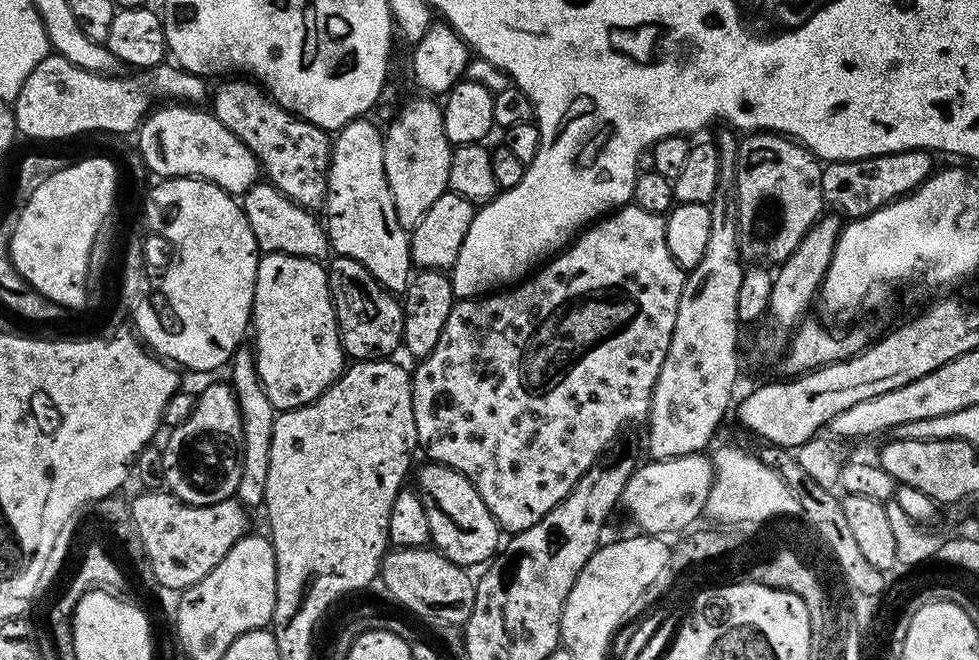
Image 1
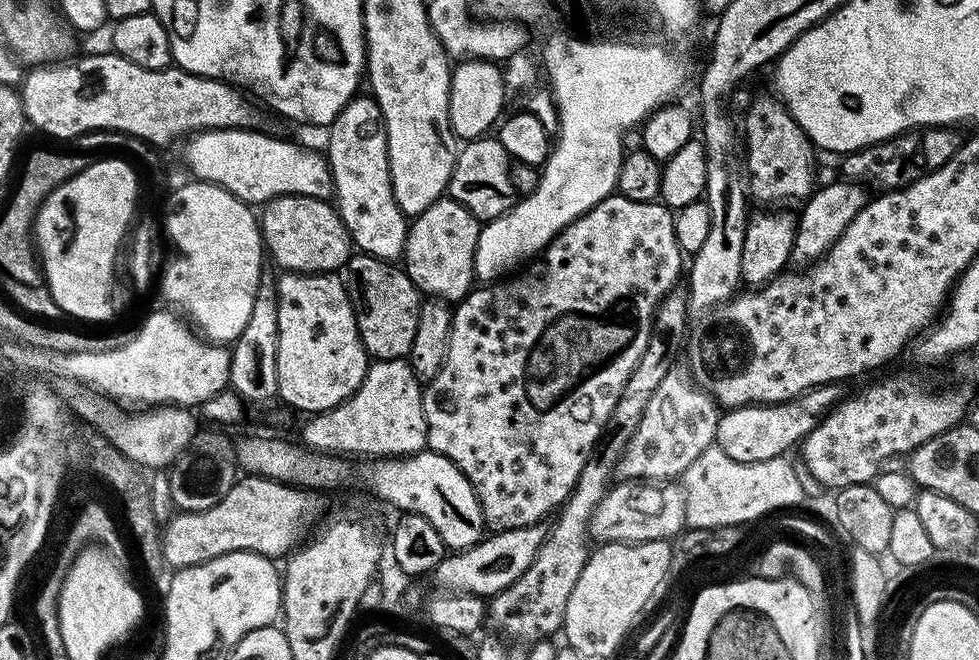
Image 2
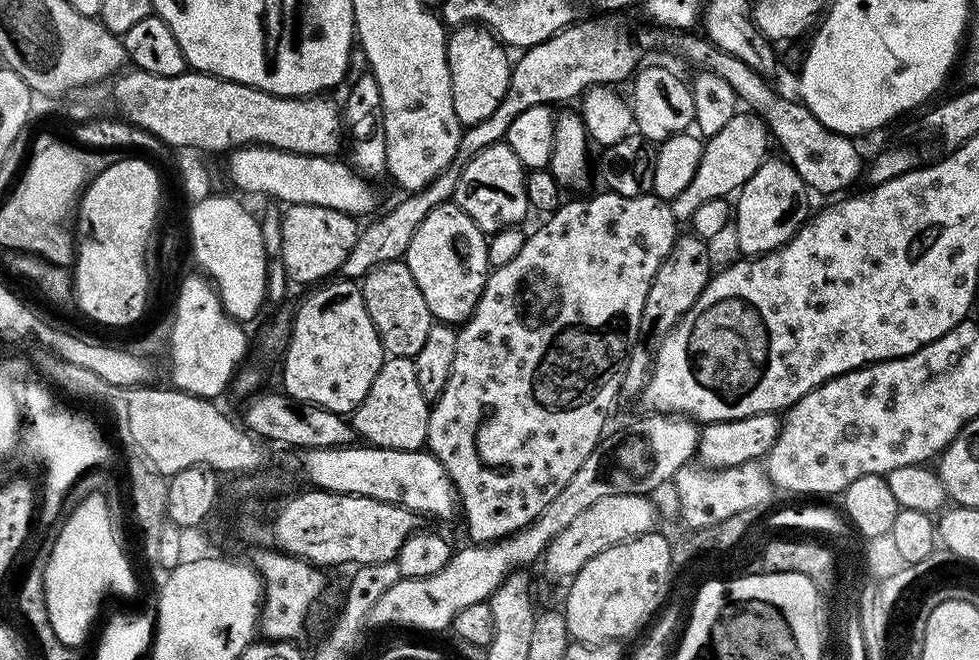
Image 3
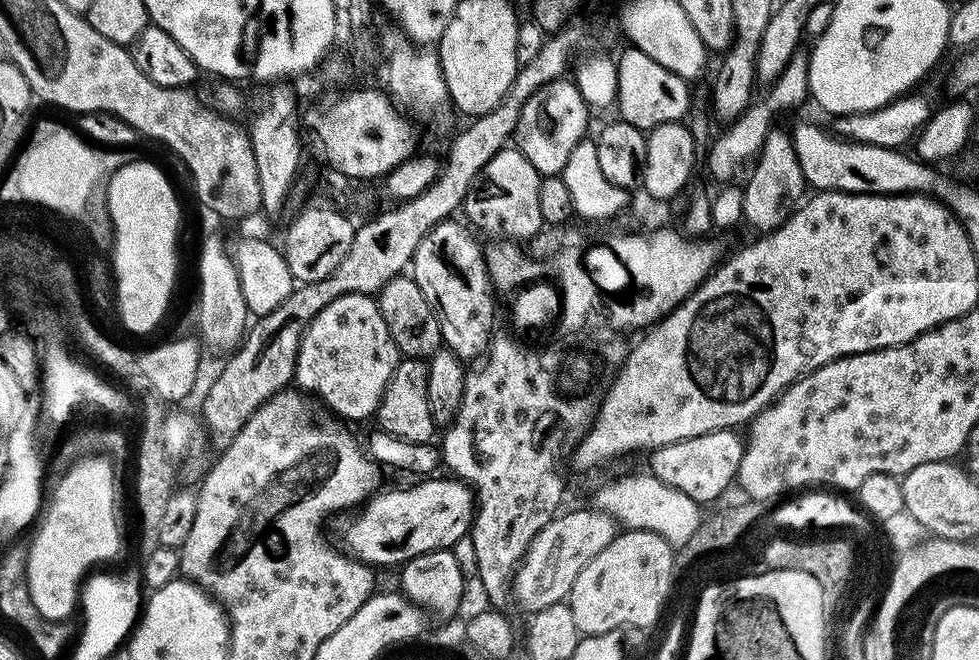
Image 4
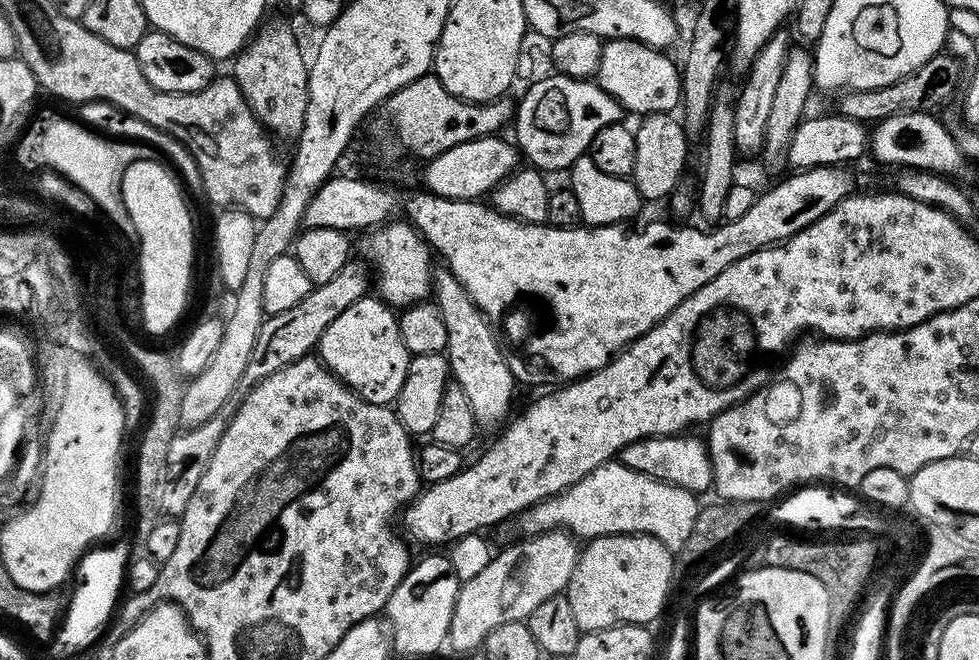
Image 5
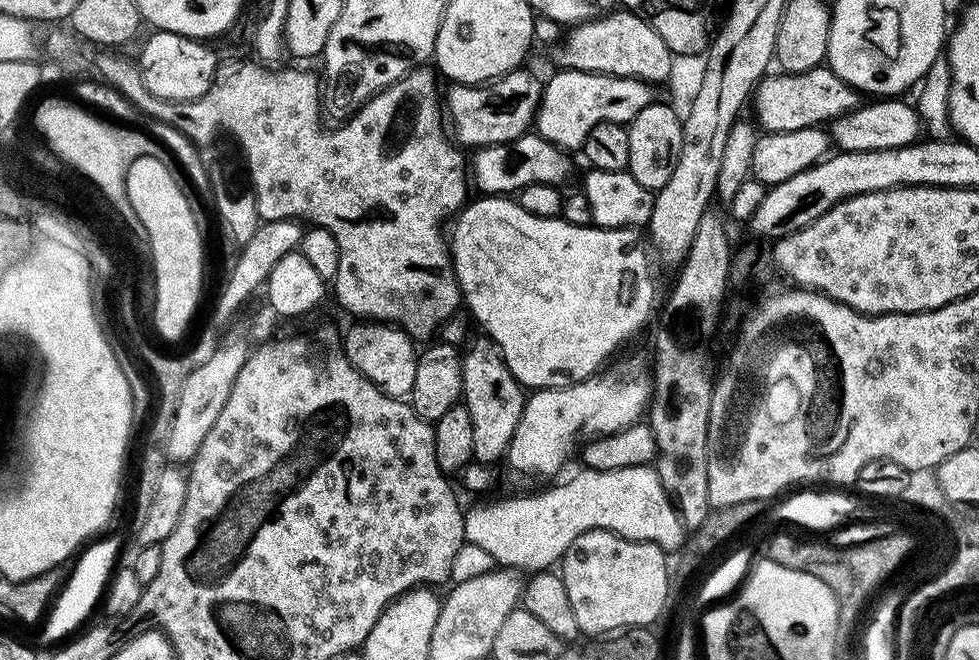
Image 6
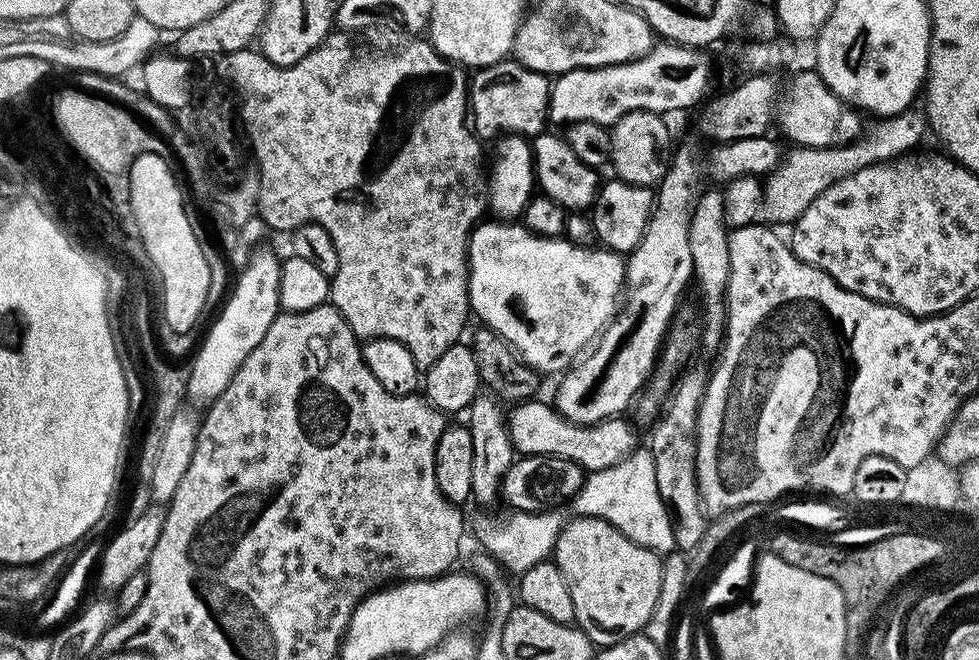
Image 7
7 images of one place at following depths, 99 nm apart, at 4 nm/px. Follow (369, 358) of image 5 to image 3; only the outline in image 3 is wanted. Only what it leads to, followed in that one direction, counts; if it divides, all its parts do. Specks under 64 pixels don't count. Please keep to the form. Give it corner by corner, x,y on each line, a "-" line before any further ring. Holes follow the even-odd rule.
336,278
313,287
309,292
312,293
301,302
300,309
295,309
288,347
282,353
283,391
294,399
317,404
326,411
351,414
362,398
370,394
370,385
374,378
378,378
378,370
382,370
386,359
384,347
378,338
378,330
374,330
374,322
370,322
370,314
366,314
366,302
362,302
359,283
348,278

